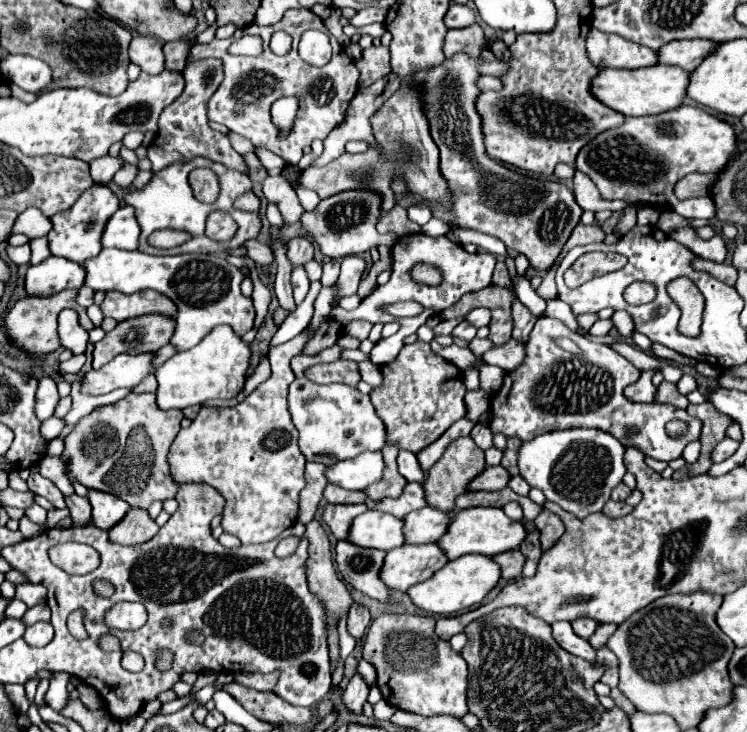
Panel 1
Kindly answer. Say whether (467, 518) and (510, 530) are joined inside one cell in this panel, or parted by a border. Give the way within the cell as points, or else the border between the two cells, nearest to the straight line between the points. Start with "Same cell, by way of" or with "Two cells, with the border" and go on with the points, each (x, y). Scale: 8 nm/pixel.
Same cell, by way of (503, 534)

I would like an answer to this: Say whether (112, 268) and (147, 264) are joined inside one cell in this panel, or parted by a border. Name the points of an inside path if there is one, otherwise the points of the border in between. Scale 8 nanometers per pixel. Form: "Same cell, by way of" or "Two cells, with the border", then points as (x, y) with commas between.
Same cell, by way of (130, 267)

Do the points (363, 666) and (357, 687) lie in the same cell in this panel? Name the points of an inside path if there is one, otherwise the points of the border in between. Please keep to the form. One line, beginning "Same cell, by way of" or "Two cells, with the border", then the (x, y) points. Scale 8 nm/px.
Two cells, with the border (357, 672), (366, 680), (366, 683), (368, 683), (369, 686), (371, 686)

